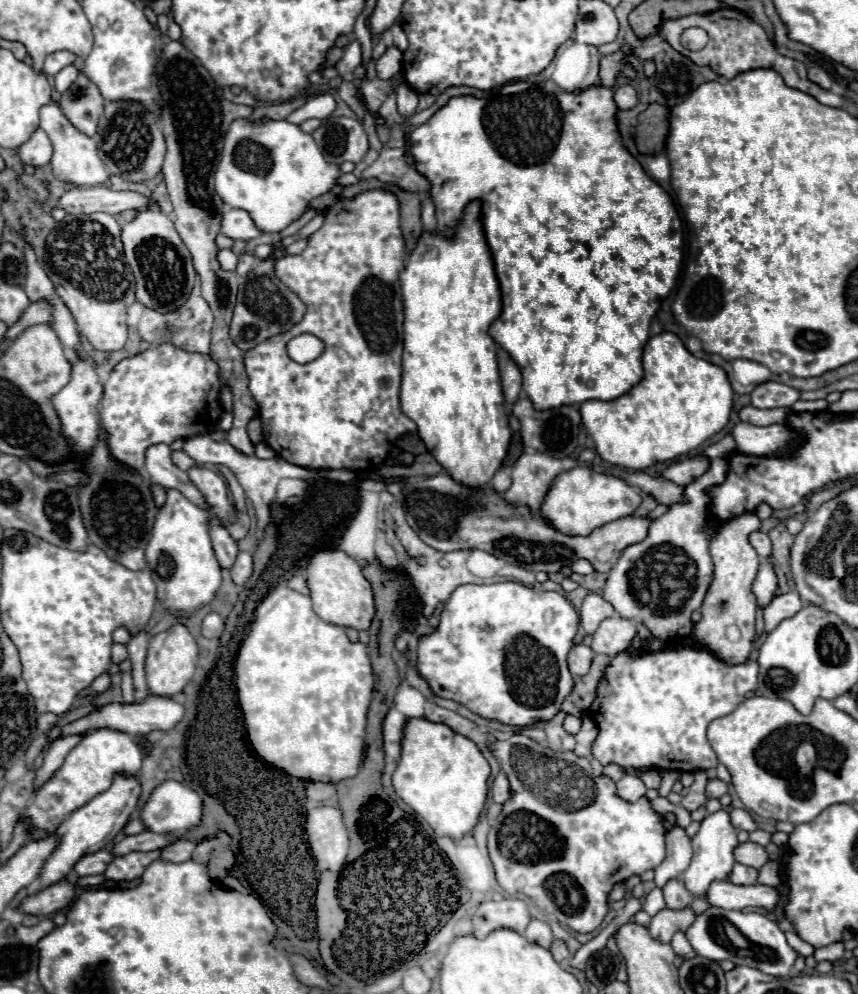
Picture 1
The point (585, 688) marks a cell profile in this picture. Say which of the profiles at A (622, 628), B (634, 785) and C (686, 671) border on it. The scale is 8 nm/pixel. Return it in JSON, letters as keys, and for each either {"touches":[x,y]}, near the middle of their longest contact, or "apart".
{"A":{"touches":[603,654]},"B":"apart","C":{"touches":[596,685]}}

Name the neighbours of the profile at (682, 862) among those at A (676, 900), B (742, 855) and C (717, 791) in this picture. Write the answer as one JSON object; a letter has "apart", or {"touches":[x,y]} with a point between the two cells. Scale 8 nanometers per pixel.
{"A":{"touches":[669,879]},"B":"apart","C":"apart"}

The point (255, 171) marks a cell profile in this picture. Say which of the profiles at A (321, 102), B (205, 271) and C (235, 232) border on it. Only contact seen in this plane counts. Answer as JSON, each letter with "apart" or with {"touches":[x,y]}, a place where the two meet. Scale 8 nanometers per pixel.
{"A":{"touches":[292,122]},"B":{"touches":[219,161]},"C":{"touches":[249,216]}}

